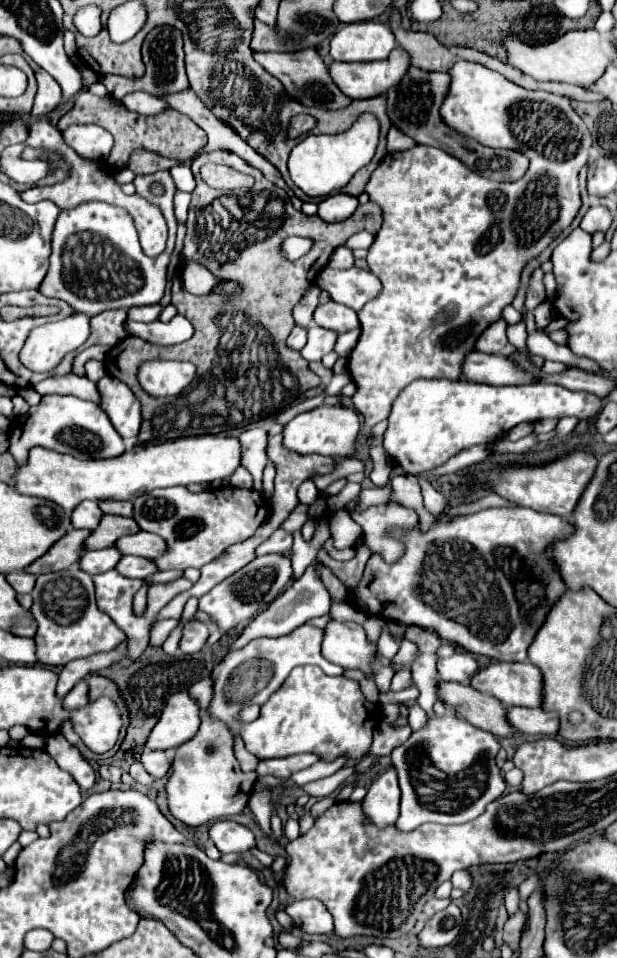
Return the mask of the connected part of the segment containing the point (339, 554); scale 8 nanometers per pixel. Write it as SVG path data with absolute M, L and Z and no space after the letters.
M331 537L325 541L323 549L325 549L325 551L329 553L329 557L331 557L331 559L335 559L335 561L351 561L351 559L355 557L355 549L353 549L353 547L337 549L337 547L333 545L333 539L331 539Z

